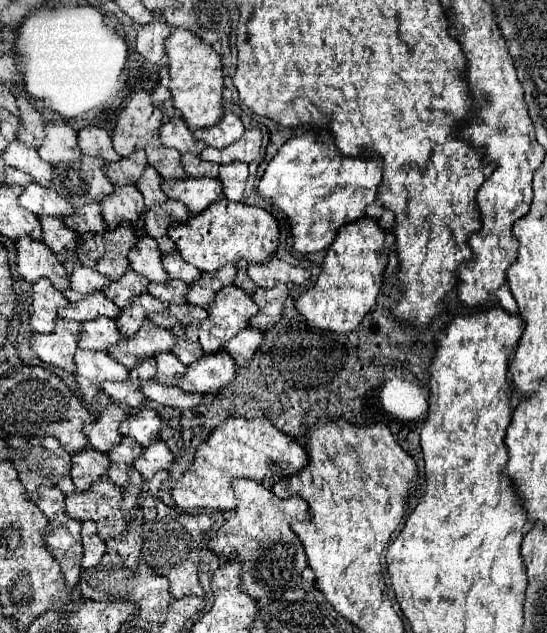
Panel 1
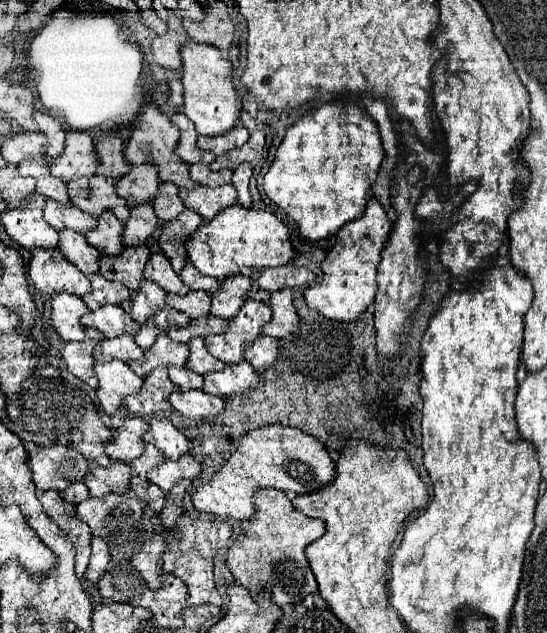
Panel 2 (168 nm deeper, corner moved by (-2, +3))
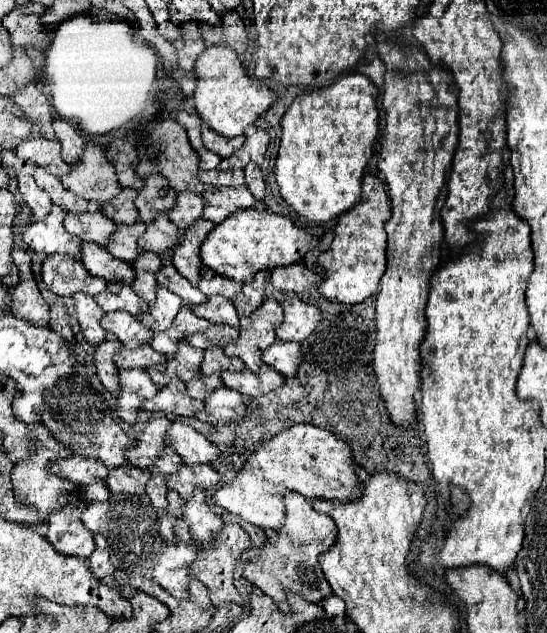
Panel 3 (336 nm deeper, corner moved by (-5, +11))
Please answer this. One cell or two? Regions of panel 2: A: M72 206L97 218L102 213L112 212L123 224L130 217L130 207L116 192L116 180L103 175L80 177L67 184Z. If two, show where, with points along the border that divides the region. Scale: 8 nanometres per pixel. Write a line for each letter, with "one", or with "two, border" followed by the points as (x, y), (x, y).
A: one

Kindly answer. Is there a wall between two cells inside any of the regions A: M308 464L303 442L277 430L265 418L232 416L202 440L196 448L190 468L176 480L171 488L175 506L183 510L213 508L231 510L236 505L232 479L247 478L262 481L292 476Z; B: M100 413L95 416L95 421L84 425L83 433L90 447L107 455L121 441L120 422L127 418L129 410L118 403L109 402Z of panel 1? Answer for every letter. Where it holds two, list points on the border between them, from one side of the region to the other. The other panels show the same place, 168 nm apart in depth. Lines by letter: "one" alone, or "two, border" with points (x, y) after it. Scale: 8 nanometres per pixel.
A: one
B: one

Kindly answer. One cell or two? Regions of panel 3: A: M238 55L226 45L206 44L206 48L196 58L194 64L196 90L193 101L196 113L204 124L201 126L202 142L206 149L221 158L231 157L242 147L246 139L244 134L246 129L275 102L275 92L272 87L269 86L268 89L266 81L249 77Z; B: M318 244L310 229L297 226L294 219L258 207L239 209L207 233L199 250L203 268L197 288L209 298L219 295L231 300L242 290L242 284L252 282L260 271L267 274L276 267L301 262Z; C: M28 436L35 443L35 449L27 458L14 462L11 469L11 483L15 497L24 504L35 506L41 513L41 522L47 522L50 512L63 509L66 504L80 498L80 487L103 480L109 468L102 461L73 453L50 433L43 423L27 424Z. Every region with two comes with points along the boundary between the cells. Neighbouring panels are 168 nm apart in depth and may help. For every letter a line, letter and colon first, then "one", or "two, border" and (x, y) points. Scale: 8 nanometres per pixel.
A: two, border (204, 125), (209, 126), (215, 132), (224, 136), (244, 135)
B: two, border (203, 266), (211, 268), (220, 275), (237, 280), (241, 284)
C: two, border (72, 452), (55, 460), (48, 467), (58, 476), (71, 480), (79, 487)

